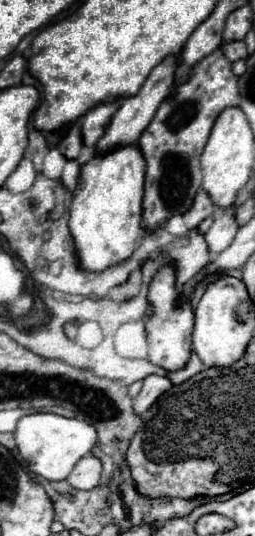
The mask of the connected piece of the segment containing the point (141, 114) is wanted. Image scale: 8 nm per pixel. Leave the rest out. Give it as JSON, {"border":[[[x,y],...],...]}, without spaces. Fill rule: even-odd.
{"border":[[[168,56],[162,64],[158,64],[148,80],[146,80],[146,86],[140,88],[140,92],[132,98],[124,98],[120,104],[118,104],[118,110],[114,112],[104,136],[98,140],[96,144],[96,152],[98,154],[106,154],[114,148],[120,148],[120,146],[130,146],[130,144],[136,144],[138,142],[138,136],[140,132],[146,128],[146,124],[150,124],[150,120],[154,118],[154,112],[156,108],[168,98],[170,90],[174,88],[174,70],[176,70],[176,58],[174,56]]]}

